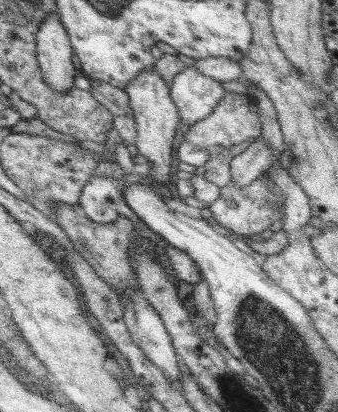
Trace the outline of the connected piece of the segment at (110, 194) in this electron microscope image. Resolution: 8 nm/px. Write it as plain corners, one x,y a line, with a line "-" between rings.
92,176
80,191
79,205
91,221
106,224
118,217
116,206
123,199
120,182
105,176

